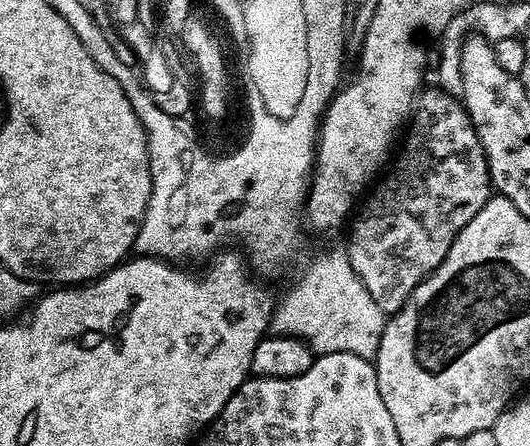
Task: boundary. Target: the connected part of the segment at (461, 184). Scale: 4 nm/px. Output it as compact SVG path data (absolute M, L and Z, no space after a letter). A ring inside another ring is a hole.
M440 88L432 89L422 89L418 94L403 141L391 165L380 175L379 181L360 203L352 219L353 227L352 222L348 227L347 253L351 268L355 268L355 276L363 280L363 288L367 288L371 300L379 304L386 316L399 312L399 308L407 304L411 292L419 288L421 281L435 272L439 264L443 264L447 252L451 252L455 236L459 236L459 232L463 232L463 228L467 228L467 224L475 220L479 208L483 208L483 204L487 204L491 197L489 165L469 113L454 95Z

